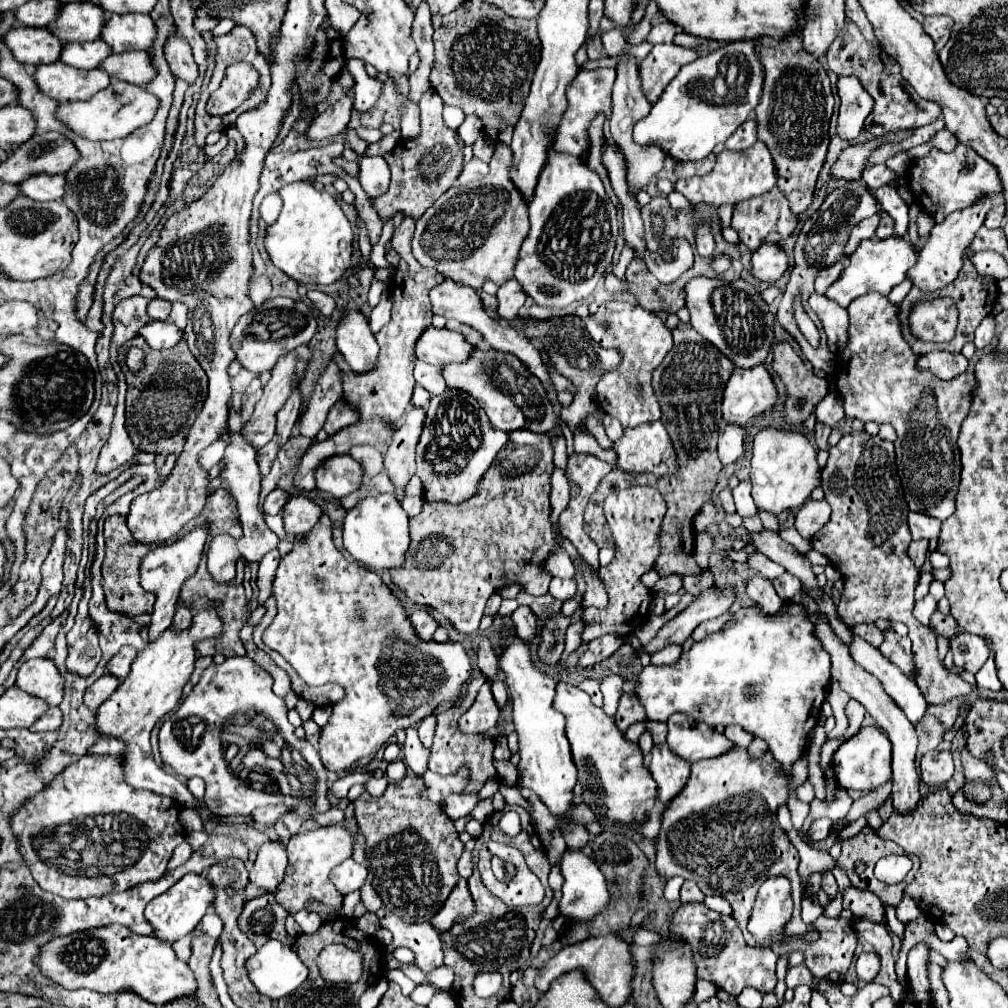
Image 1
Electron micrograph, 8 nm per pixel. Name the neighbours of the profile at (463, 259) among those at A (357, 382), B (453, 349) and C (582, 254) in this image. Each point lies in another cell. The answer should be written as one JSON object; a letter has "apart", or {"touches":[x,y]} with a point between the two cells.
{"A":{"touches":[416,258]},"B":"apart","C":{"touches":[523,239]}}

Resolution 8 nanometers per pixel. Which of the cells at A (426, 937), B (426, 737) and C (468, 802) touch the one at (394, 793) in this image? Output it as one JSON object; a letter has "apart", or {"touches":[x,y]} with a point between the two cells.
{"A":{"touches":[402,918]},"B":"apart","C":{"touches":[446,813]}}

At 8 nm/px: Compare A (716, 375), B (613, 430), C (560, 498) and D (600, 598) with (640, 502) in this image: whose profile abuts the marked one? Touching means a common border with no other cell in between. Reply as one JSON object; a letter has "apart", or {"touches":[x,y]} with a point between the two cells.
{"A":{"touches":[660,527]},"B":"apart","C":"apart","D":{"touches":[606,595]}}

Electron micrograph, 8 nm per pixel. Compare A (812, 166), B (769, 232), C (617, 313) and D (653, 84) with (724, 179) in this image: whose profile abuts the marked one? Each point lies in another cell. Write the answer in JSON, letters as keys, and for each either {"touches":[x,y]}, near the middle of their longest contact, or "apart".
{"A":{"touches":[772,159]},"B":{"touches":[755,196]},"C":"apart","D":"apart"}

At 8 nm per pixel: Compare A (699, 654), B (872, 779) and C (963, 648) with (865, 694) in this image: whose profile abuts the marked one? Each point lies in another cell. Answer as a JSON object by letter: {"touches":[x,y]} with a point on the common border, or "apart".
{"A":{"touches":[824,649]},"B":{"touches":[891,749]},"C":"apart"}

